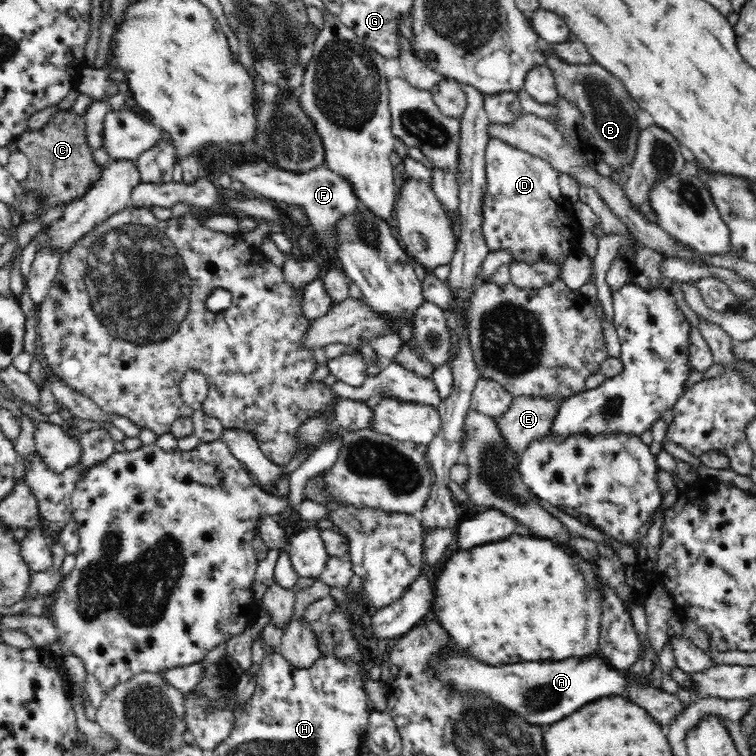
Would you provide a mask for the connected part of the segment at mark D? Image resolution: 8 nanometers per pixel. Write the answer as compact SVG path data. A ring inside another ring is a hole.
M501 138L489 139L484 154L484 192L480 198L480 217L482 217L482 237L488 245L489 252L508 251L511 263L557 264L563 267L564 260L572 255L572 222L578 222L570 210L570 201L562 196L558 185L560 171L547 160L520 150L504 142Z

